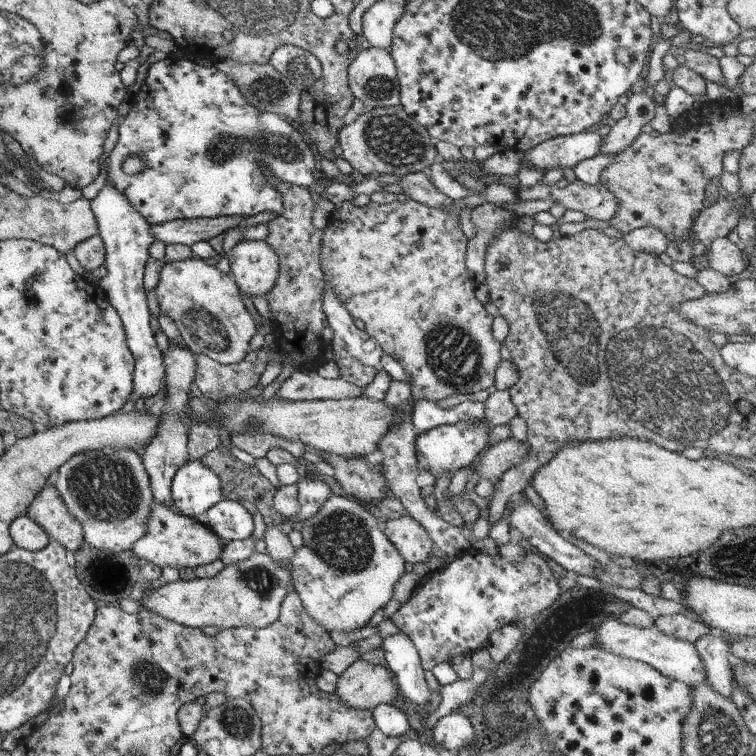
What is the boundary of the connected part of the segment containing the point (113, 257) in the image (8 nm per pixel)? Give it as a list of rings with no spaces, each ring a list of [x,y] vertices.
[[[105,183],[97,195],[90,200],[91,212],[95,216],[98,235],[105,249],[104,264],[107,273],[98,280],[98,286],[121,318],[125,332],[126,347],[131,356],[132,391],[143,400],[161,392],[164,388],[164,366],[162,353],[157,348],[154,334],[149,328],[149,311],[143,291],[143,268],[147,261],[147,250],[155,240],[149,232],[149,224],[137,214],[125,196],[111,184]]]

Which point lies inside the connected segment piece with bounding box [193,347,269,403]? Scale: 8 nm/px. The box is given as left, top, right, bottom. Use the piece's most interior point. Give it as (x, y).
(215, 381)

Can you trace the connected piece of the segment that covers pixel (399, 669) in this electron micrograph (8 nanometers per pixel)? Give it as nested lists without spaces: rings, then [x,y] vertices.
[[[402,631],[383,638],[380,644],[388,669],[395,676],[402,698],[415,706],[433,703],[435,696],[423,679],[418,652]]]

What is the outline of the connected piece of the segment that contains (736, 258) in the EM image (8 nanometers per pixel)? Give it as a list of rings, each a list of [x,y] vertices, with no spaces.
[[[717,237],[706,245],[707,263],[711,270],[723,276],[733,276],[746,268],[739,244],[733,244],[726,237]]]

